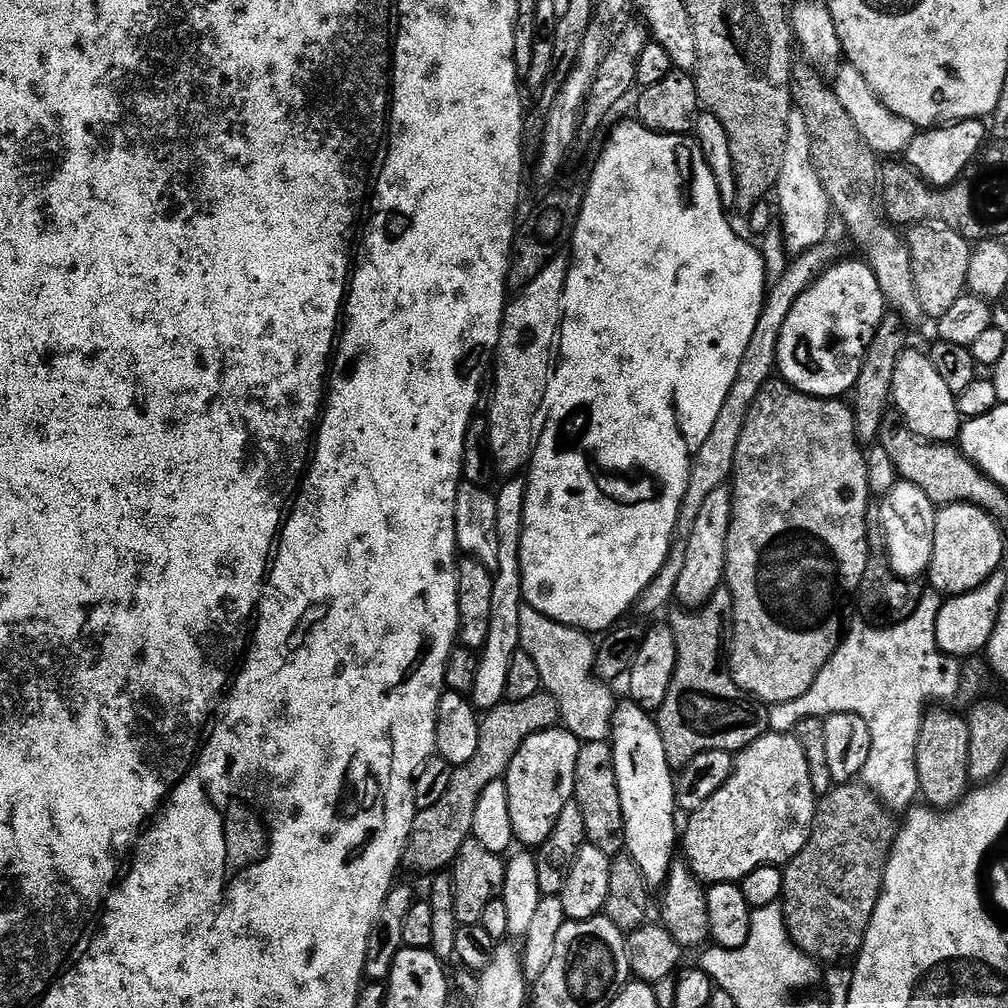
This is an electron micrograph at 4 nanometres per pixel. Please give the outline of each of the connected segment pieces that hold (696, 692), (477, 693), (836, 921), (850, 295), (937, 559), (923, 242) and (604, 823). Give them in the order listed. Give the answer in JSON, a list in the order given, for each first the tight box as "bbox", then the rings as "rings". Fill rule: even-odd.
[{"bbox":[654,586,770,770],"rings":[[[722,586],[700,609],[676,606],[671,612],[668,625],[678,648],[678,662],[666,702],[654,719],[666,746],[668,764],[679,770],[698,758],[698,754],[710,750],[740,753],[770,729],[768,708],[742,691],[734,682],[729,665],[722,662],[722,648],[725,649],[727,636],[736,623],[732,592]]]},{"bbox":[471,478,527,713],"rings":[[[508,478],[495,493],[498,506],[498,566],[494,569],[494,599],[490,609],[490,635],[486,646],[479,649],[480,665],[478,679],[474,682],[471,701],[477,704],[479,711],[485,713],[503,704],[506,699],[506,686],[510,678],[510,664],[514,654],[521,651],[520,611],[525,611],[524,587],[520,577],[520,539],[523,530],[523,510],[526,506],[527,483],[520,478]]]},{"bbox":[783,783,898,966],"rings":[[[837,783],[826,795],[819,797],[812,836],[805,848],[783,869],[784,924],[792,941],[821,965],[836,966],[851,961],[864,944],[864,935],[884,889],[888,856],[896,842],[898,820],[892,816],[895,815],[863,783]]]},{"bbox":[776,258,886,398],"rings":[[[860,258],[842,260],[821,272],[816,281],[800,295],[798,302],[794,302],[778,342],[776,363],[779,375],[793,388],[811,396],[840,398],[845,395],[843,392],[851,393],[855,389],[864,355],[886,315],[884,295],[882,290],[878,290],[878,278],[874,278],[871,268]]]},{"bbox":[926,504,1004,598],"rings":[[[946,504],[937,511],[933,556],[926,571],[926,579],[937,593],[948,598],[964,595],[1002,568],[1004,532],[996,524],[997,517],[973,504]]]},{"bbox":[906,220,973,322],"rings":[[[924,220],[907,229],[906,243],[914,266],[914,286],[925,317],[937,322],[953,309],[968,287],[968,271],[973,245],[944,221]]]},{"bbox":[574,740,626,857],"rings":[[[608,740],[581,743],[574,803],[582,810],[582,820],[586,822],[587,843],[593,844],[608,857],[621,855],[625,851],[626,822],[622,818],[622,798],[618,794],[614,754]]]}]

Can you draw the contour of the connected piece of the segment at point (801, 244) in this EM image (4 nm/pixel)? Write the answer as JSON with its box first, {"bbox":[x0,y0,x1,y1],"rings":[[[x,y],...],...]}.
{"bbox":[776,108,834,256],"rings":[[[795,108],[787,120],[787,146],[782,172],[776,184],[778,194],[778,222],[782,227],[789,255],[799,256],[814,246],[825,243],[829,239],[828,227],[834,224],[832,203],[826,198],[826,190],[822,190],[822,182],[818,182],[818,170],[814,170],[813,155],[810,154],[810,134],[806,128],[806,120]]]}

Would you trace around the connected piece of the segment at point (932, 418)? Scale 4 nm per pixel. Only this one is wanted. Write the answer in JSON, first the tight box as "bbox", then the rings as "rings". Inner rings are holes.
{"bbox":[892,350,962,442],"rings":[[[905,350],[898,358],[894,370],[892,397],[894,408],[901,412],[903,423],[915,435],[933,442],[952,442],[960,435],[962,417],[957,396],[942,382],[938,370],[934,370],[931,359],[920,352]]]}

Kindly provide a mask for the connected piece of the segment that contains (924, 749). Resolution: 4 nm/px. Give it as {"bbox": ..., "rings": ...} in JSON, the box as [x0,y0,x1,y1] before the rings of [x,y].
{"bbox":[915,709,970,811],"rings":[[[931,709],[924,715],[915,751],[915,765],[918,766],[923,801],[929,807],[947,811],[959,804],[970,788],[969,781],[964,779],[968,772],[969,726],[965,717],[958,718],[938,709]]]}

